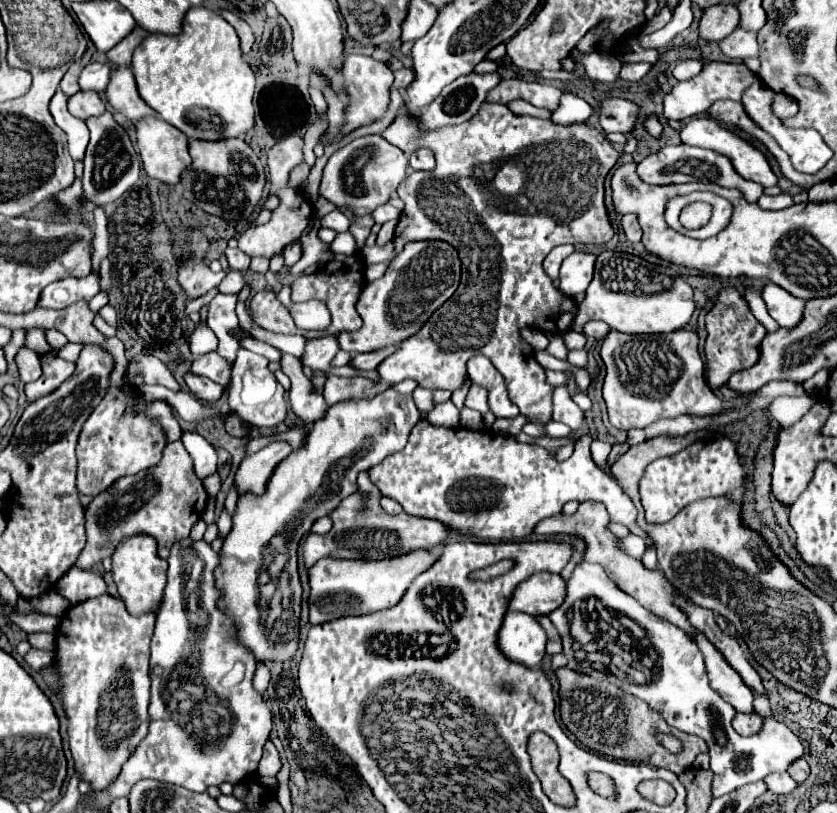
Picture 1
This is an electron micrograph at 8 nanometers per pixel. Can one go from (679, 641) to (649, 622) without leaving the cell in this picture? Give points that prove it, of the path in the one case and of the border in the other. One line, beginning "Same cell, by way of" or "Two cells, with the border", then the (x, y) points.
Same cell, by way of (664, 633)

